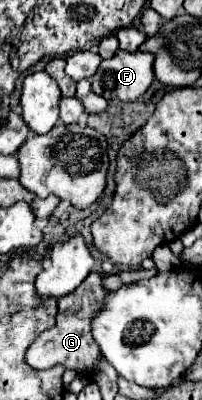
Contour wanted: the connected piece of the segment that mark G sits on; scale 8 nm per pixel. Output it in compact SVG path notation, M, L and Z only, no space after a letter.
M92 271L82 281L82 285L78 285L70 295L62 295L62 299L58 299L56 325L42 331L42 335L38 335L38 339L26 349L26 357L24 357L26 363L40 371L50 369L60 363L66 369L76 369L84 377L92 377L100 349L92 337L90 321L92 321L92 315L102 307L104 295L106 295L106 291L102 287L102 277L96 271Z

